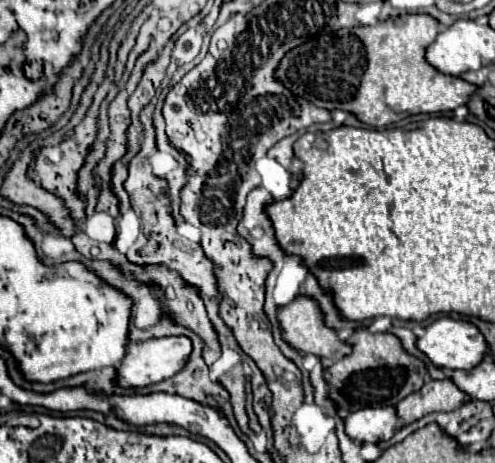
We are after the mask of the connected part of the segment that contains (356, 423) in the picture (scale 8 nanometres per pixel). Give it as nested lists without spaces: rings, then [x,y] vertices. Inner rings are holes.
[[[363,408],[345,418],[345,434],[359,444],[385,442],[395,430],[395,408]]]

